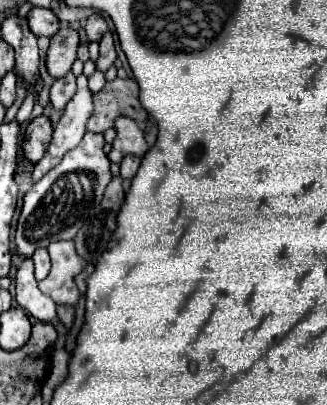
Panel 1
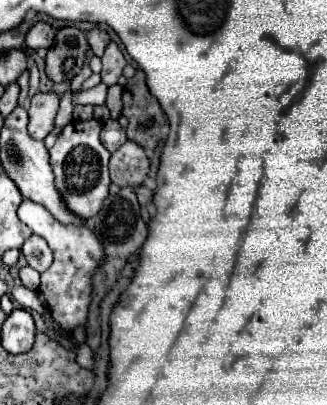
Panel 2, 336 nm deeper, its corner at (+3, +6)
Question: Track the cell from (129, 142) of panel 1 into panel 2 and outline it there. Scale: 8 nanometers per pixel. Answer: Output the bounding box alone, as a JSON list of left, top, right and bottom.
[110,141,150,187]

